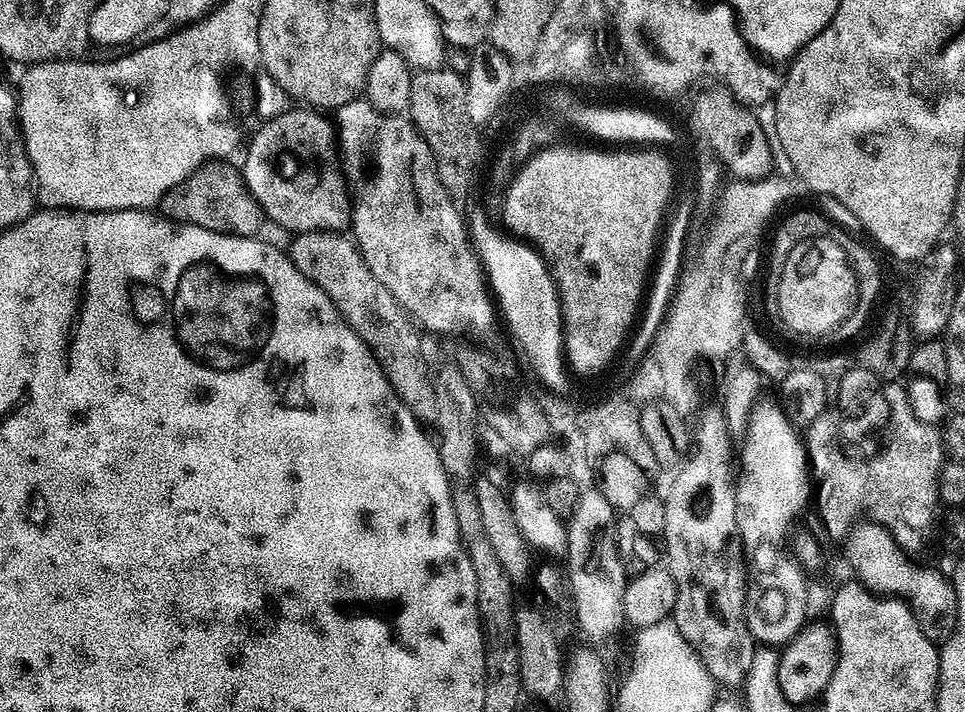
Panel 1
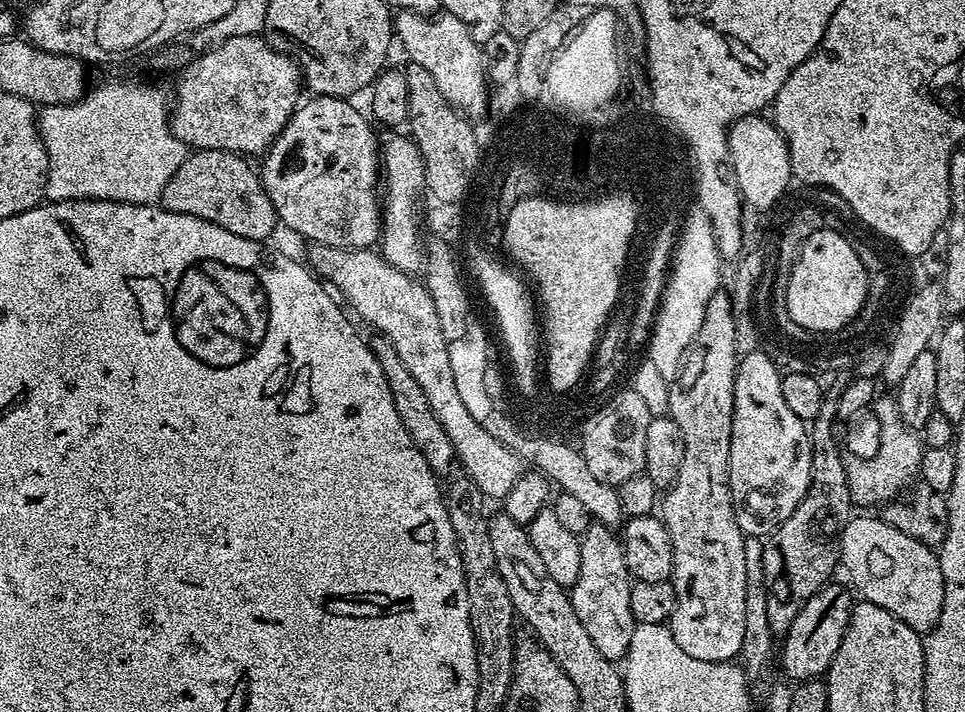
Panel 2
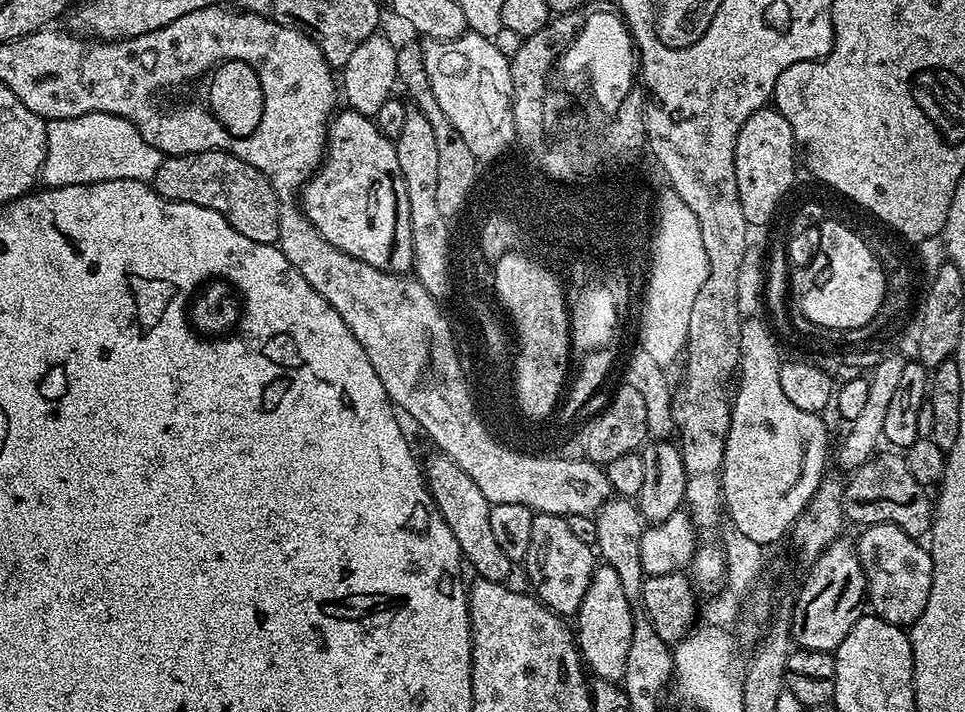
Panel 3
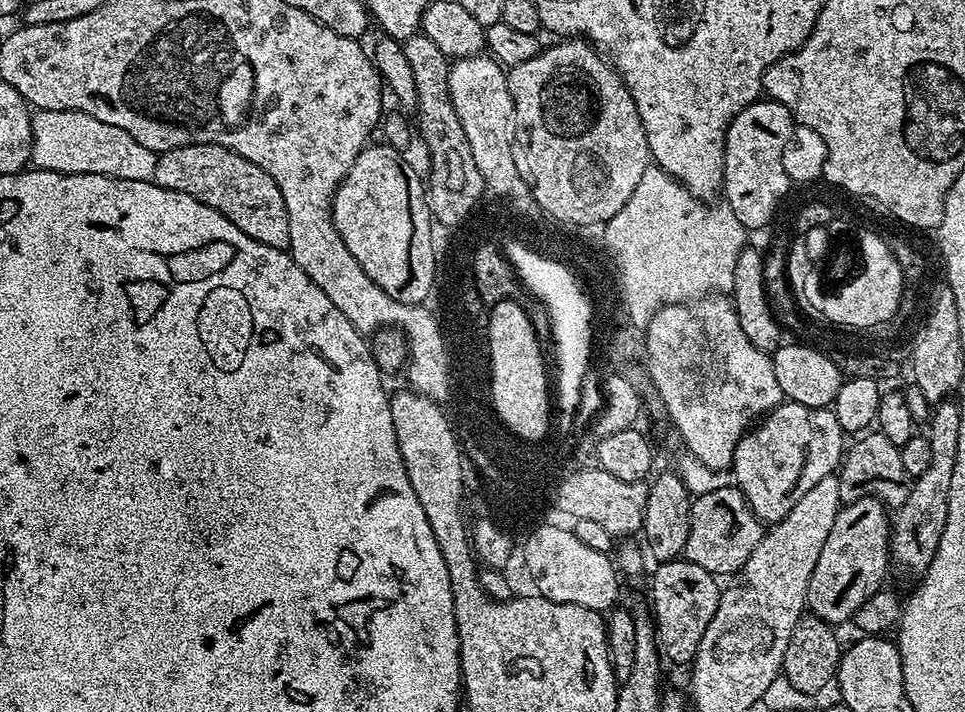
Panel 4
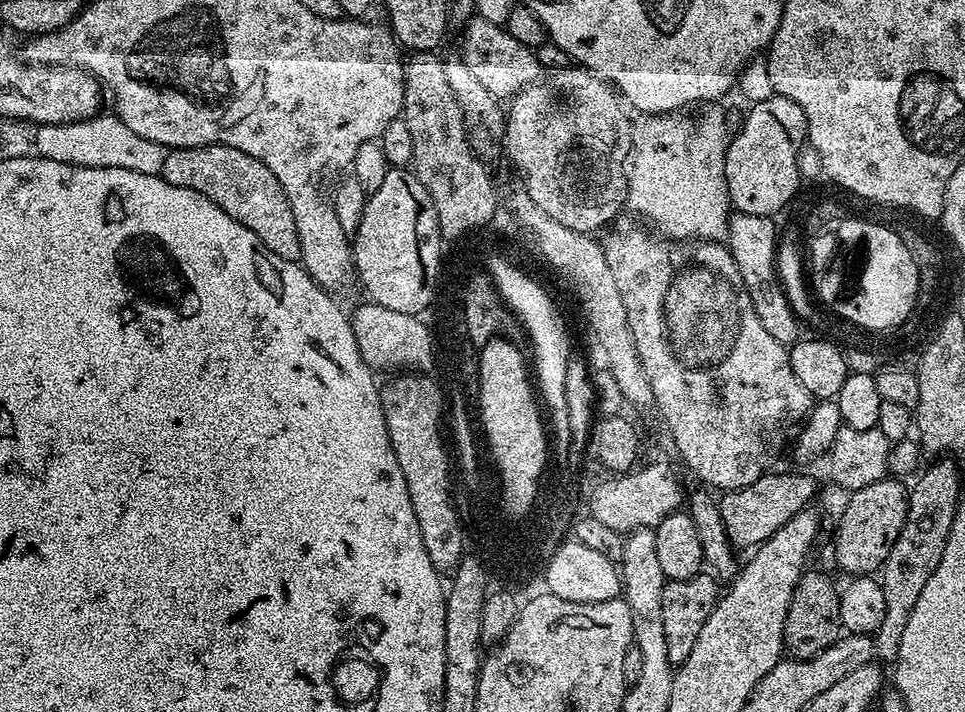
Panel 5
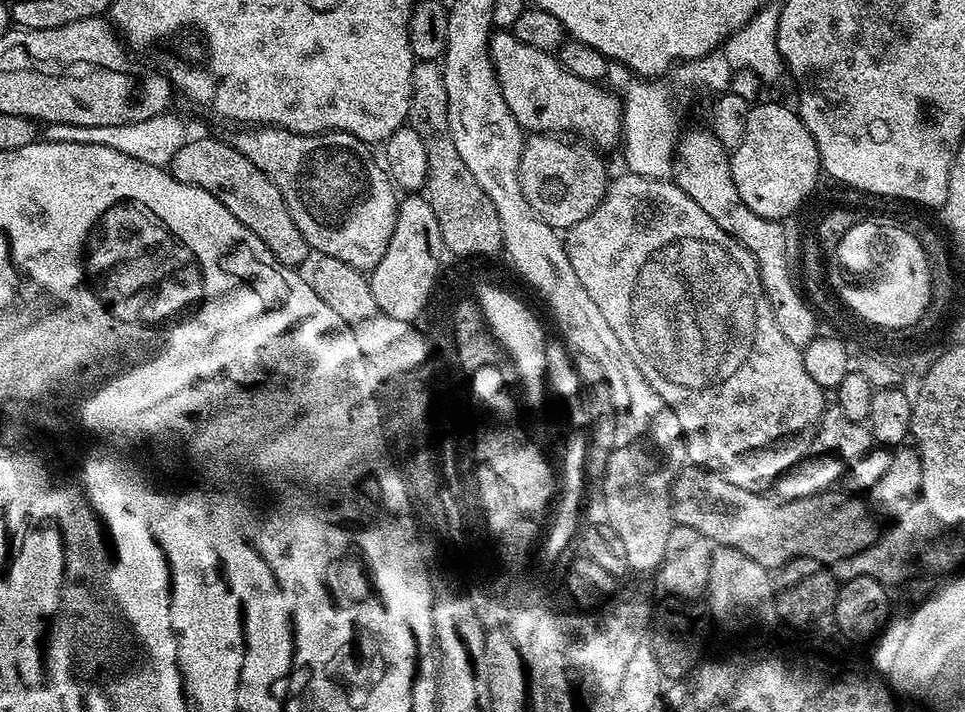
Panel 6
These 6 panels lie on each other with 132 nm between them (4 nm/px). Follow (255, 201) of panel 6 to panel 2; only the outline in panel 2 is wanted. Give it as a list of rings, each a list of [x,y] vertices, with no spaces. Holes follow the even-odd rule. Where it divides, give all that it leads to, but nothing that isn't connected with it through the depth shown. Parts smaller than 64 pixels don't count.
[[[205,148],[189,151],[182,166],[178,166],[177,172],[174,173],[174,178],[166,182],[166,190],[162,190],[158,201],[159,207],[178,214],[190,214],[206,222],[214,222],[214,226],[222,226],[222,230],[230,230],[230,234],[238,234],[242,238],[267,241],[267,236],[278,228],[276,211],[266,194],[264,183],[260,180],[259,171],[248,164],[251,163],[245,157],[234,152],[206,150]]]

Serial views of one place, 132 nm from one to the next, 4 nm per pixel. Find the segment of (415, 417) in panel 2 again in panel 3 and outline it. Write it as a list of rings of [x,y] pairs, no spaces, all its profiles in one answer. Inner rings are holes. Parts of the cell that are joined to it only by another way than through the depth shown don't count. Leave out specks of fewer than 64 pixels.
[[[432,450],[428,457],[423,457],[422,471],[428,492],[432,495],[432,500],[435,501],[436,508],[442,514],[444,521],[450,526],[467,565],[469,562],[479,579],[505,583],[514,568],[514,561],[506,558],[506,553],[495,541],[490,523],[491,504],[482,494],[482,490],[458,466],[458,462],[454,462],[454,458],[439,450]]]

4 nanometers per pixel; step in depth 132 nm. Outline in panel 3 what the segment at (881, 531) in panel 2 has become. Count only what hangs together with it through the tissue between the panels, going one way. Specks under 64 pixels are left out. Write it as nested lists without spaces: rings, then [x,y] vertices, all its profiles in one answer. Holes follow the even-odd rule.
[[[869,524],[863,529],[860,540],[855,541],[860,565],[864,567],[864,577],[868,583],[867,603],[872,603],[871,611],[886,622],[911,626],[926,610],[926,602],[932,589],[932,554],[927,547],[920,548],[921,541],[915,536],[907,536],[897,524]]]

